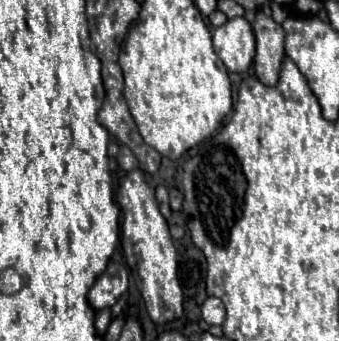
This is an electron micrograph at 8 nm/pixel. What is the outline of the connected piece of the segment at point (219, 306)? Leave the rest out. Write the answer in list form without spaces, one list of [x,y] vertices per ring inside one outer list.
[[[208,298],[204,304],[202,304],[202,318],[208,322],[208,324],[222,324],[224,322],[224,304],[218,300],[218,298]]]

